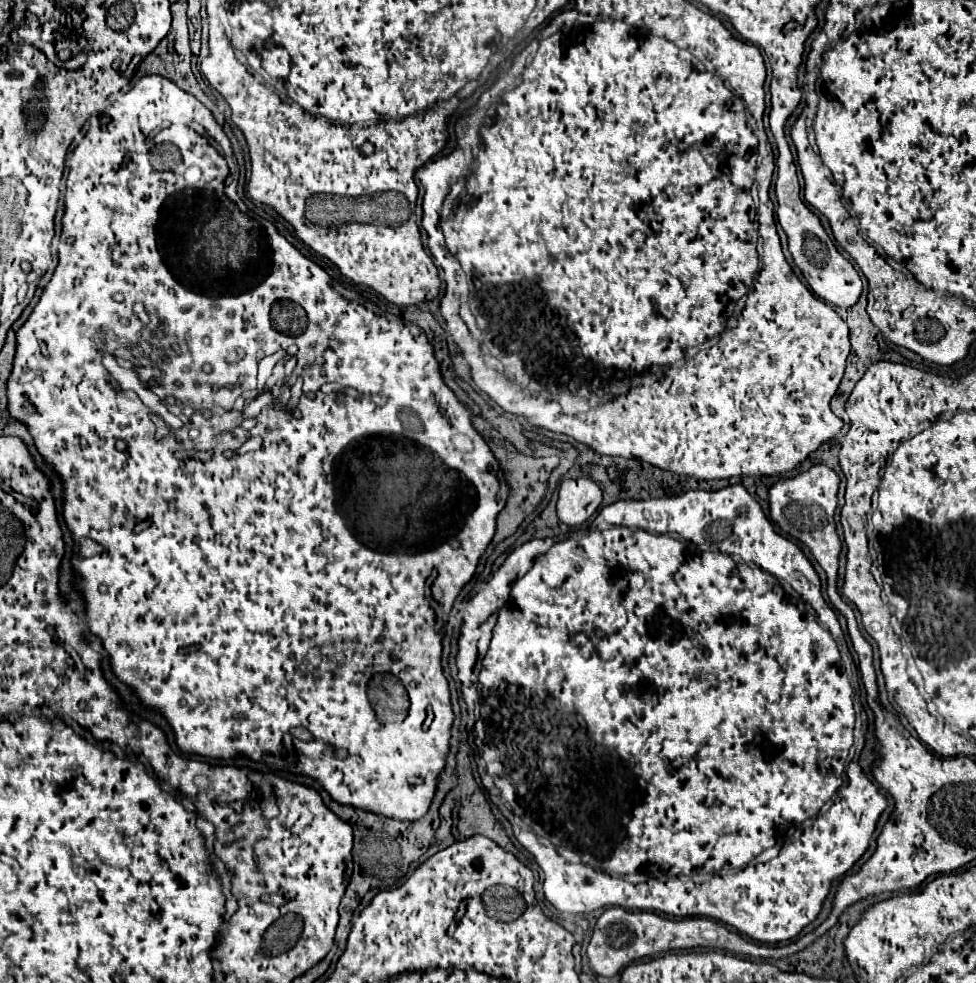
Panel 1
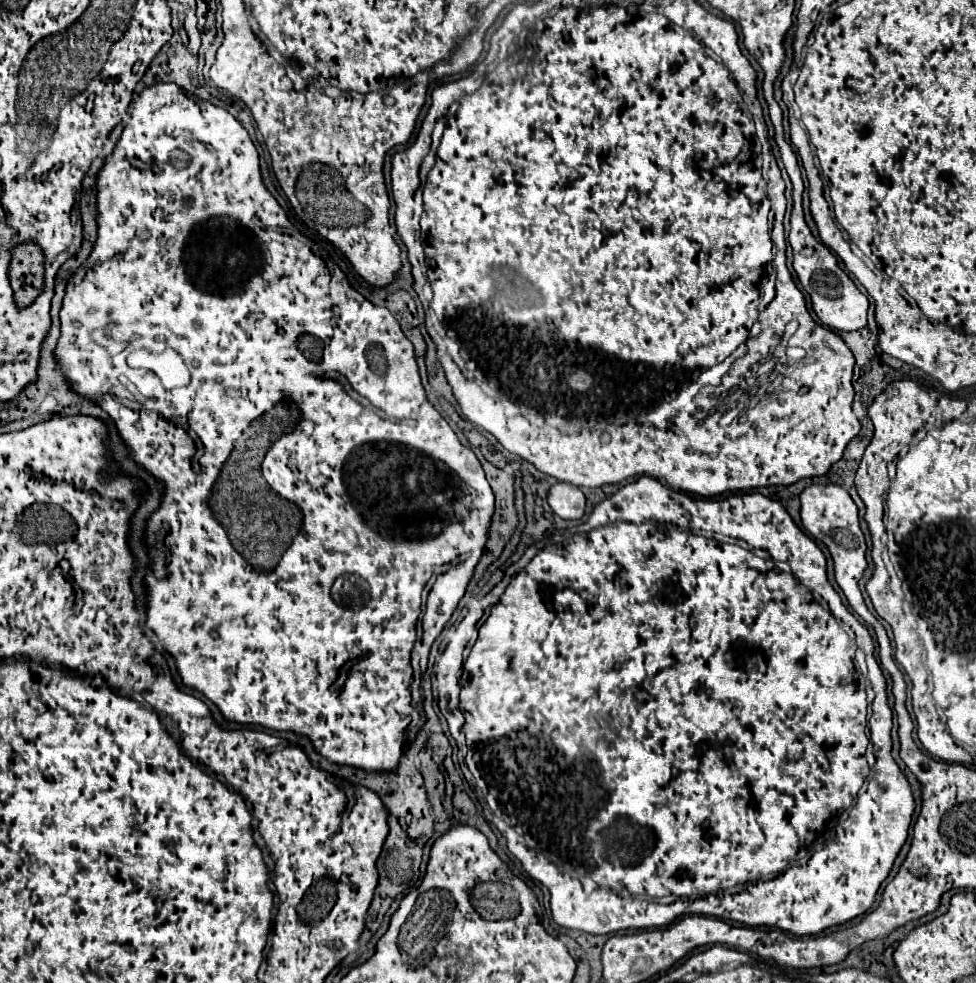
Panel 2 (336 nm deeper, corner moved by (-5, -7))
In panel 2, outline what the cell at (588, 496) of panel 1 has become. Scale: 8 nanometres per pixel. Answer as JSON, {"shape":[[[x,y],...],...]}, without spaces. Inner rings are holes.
{"shape":[[[554,484],[548,492],[550,508],[564,520],[580,520],[586,508],[586,496],[576,486]]]}

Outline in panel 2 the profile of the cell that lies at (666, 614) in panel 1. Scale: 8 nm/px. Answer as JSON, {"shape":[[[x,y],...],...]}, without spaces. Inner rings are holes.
{"shape":[[[642,476],[642,478],[640,478],[640,480],[636,480],[636,482],[632,482],[632,484],[634,484],[634,488],[640,488],[640,490],[638,490],[638,492],[636,492],[636,490],[632,490],[632,492],[622,492],[622,488],[620,488],[620,490],[618,490],[618,492],[616,492],[616,494],[614,494],[614,496],[612,496],[612,498],[608,498],[608,500],[604,500],[604,502],[602,502],[602,504],[600,504],[600,506],[598,506],[598,508],[596,508],[596,510],[594,510],[594,512],[592,512],[592,516],[590,516],[590,518],[588,518],[588,522],[586,522],[586,524],[580,524],[580,526],[576,526],[576,528],[570,528],[570,530],[556,530],[556,532],[554,532],[554,534],[552,534],[552,536],[550,536],[550,538],[552,538],[552,540],[550,540],[550,542],[546,542],[546,546],[544,546],[544,548],[542,548],[542,550],[540,550],[540,552],[538,552],[538,547],[537,547],[537,546],[536,546],[536,545],[535,545],[535,544],[533,544],[533,545],[531,545],[531,546],[529,546],[529,547],[528,547],[528,548],[527,548],[527,550],[526,550],[526,551],[525,551],[525,553],[524,553],[524,555],[523,555],[523,556],[522,556],[522,557],[521,557],[521,558],[520,558],[520,559],[519,559],[519,560],[518,560],[518,561],[517,561],[517,562],[516,562],[516,563],[514,563],[514,564],[513,564],[513,565],[511,565],[511,566],[510,566],[510,567],[508,567],[508,568],[507,568],[507,569],[506,569],[506,570],[505,570],[505,571],[506,571],[506,575],[505,575],[505,576],[504,576],[504,580],[502,580],[502,582],[500,582],[500,583],[498,583],[498,584],[497,584],[497,585],[496,585],[496,586],[495,586],[495,587],[494,587],[494,588],[493,588],[493,589],[492,589],[492,590],[491,590],[491,591],[490,591],[490,592],[488,592],[488,594],[486,594],[486,596],[484,596],[484,598],[483,598],[483,599],[482,599],[482,600],[480,600],[480,602],[477,602],[477,601],[478,601],[478,600],[476,600],[476,599],[472,599],[472,598],[470,598],[470,602],[469,602],[469,603],[465,603],[465,606],[466,606],[466,608],[467,608],[467,611],[468,611],[468,613],[467,613],[467,614],[466,614],[466,615],[462,615],[462,616],[463,616],[463,618],[462,618],[462,620],[461,620],[461,622],[454,622],[454,623],[455,623],[455,626],[454,626],[454,628],[455,628],[455,630],[454,630],[454,632],[448,632],[448,633],[447,633],[447,634],[446,634],[446,636],[442,636],[442,637],[443,637],[443,640],[442,640],[442,642],[441,642],[441,643],[448,643],[448,648],[446,648],[446,650],[444,650],[444,652],[443,652],[443,653],[442,653],[442,652],[440,652],[440,655],[439,655],[439,657],[438,657],[438,659],[437,659],[437,660],[436,660],[436,661],[435,661],[435,664],[434,664],[434,673],[435,673],[435,674],[436,674],[436,682],[438,682],[438,706],[440,706],[440,712],[442,712],[442,714],[444,714],[444,718],[446,718],[446,722],[448,722],[448,728],[450,728],[450,734],[452,734],[452,738],[454,738],[454,740],[456,740],[456,744],[457,744],[457,747],[458,747],[458,759],[459,759],[459,764],[460,764],[460,766],[461,766],[461,767],[460,767],[460,769],[461,769],[461,771],[462,771],[462,773],[463,773],[463,774],[464,774],[464,777],[465,777],[465,779],[466,779],[466,780],[467,780],[467,781],[470,781],[470,782],[471,782],[471,781],[472,781],[472,782],[473,782],[473,781],[474,781],[474,778],[476,778],[476,786],[478,786],[478,788],[480,788],[480,790],[482,790],[482,792],[484,792],[484,798],[486,798],[486,802],[488,802],[488,806],[490,806],[490,810],[492,810],[492,812],[494,812],[494,816],[498,816],[498,818],[502,818],[502,820],[504,820],[504,822],[506,822],[506,824],[508,824],[508,826],[512,826],[512,828],[522,828],[522,834],[524,834],[524,838],[526,838],[526,844],[528,844],[528,848],[526,848],[526,850],[510,850],[510,852],[512,852],[512,854],[514,854],[514,856],[516,856],[516,858],[518,858],[518,860],[520,860],[520,862],[522,862],[522,868],[524,868],[524,870],[526,870],[526,874],[528,874],[528,876],[530,876],[530,878],[534,878],[534,880],[538,880],[538,882],[542,882],[542,884],[544,884],[544,886],[548,886],[548,890],[550,890],[550,910],[552,910],[552,918],[554,918],[554,922],[556,922],[556,924],[560,924],[560,926],[566,926],[566,928],[574,928],[574,930],[582,930],[582,932],[588,932],[588,934],[612,934],[612,932],[618,932],[618,930],[626,930],[626,928],[652,928],[652,926],[654,926],[654,928],[660,928],[660,926],[666,926],[666,924],[670,924],[670,922],[672,922],[672,920],[674,920],[674,918],[678,918],[678,916],[684,916],[684,914],[702,914],[702,916],[714,916],[714,918],[720,918],[720,920],[730,920],[730,922],[740,922],[740,924],[744,924],[744,926],[754,926],[754,928],[756,928],[756,926],[770,926],[770,928],[778,928],[778,930],[782,930],[782,932],[788,932],[788,934],[794,934],[794,936],[814,936],[814,934],[820,934],[820,932],[824,932],[824,930],[826,930],[826,928],[830,928],[830,926],[840,926],[840,924],[844,924],[844,922],[848,922],[848,920],[852,920],[852,918],[856,918],[856,916],[860,916],[860,914],[864,914],[864,912],[866,912],[866,910],[868,910],[868,908],[870,908],[870,906],[872,906],[872,904],[874,904],[874,898],[876,898],[876,892],[878,892],[878,888],[880,888],[880,884],[882,884],[882,880],[884,880],[884,878],[886,878],[886,876],[888,876],[888,872],[890,872],[890,868],[892,868],[892,864],[894,864],[894,858],[896,858],[896,856],[898,856],[898,852],[900,852],[900,848],[902,848],[902,844],[904,844],[904,842],[906,842],[906,836],[908,836],[908,826],[910,826],[910,820],[912,820],[912,812],[914,812],[914,798],[912,798],[912,792],[910,792],[910,784],[908,784],[908,780],[906,780],[906,778],[904,778],[904,774],[902,774],[902,772],[900,772],[900,768],[898,768],[898,764],[896,764],[896,762],[894,762],[894,758],[892,758],[892,756],[890,756],[890,750],[892,750],[892,740],[890,740],[890,728],[892,728],[892,712],[890,712],[890,706],[888,706],[888,696],[886,696],[886,680],[884,680],[884,676],[882,676],[882,670],[880,670],[880,666],[878,666],[878,664],[876,664],[876,658],[874,658],[874,646],[872,646],[872,638],[870,638],[870,634],[868,634],[868,630],[866,630],[866,628],[864,628],[864,626],[862,626],[862,624],[860,624],[860,622],[858,622],[858,618],[856,618],[856,616],[854,616],[854,614],[852,614],[852,612],[850,612],[850,610],[848,610],[848,608],[846,608],[846,606],[844,606],[844,604],[842,604],[842,598],[840,598],[840,594],[838,594],[838,592],[836,592],[836,590],[834,590],[834,588],[832,588],[832,584],[830,584],[830,582],[828,582],[828,578],[826,578],[826,558],[824,558],[824,554],[822,554],[822,550],[820,550],[820,548],[818,548],[818,546],[816,546],[816,544],[814,544],[814,540],[812,540],[812,538],[808,538],[808,536],[806,536],[806,534],[804,534],[804,532],[802,532],[802,530],[798,530],[798,528],[796,528],[796,526],[794,526],[794,522],[792,522],[792,518],[790,518],[790,514],[788,514],[788,512],[786,512],[786,510],[784,510],[784,508],[782,508],[782,506],[780,506],[780,504],[778,504],[778,502],[774,502],[774,500],[770,500],[770,498],[766,498],[766,496],[762,496],[762,494],[758,494],[758,492],[744,492],[744,494],[734,494],[734,496],[728,496],[728,498],[724,498],[724,500],[704,500],[704,498],[694,498],[694,496],[688,496],[688,494],[684,494],[684,492],[674,492],[674,490],[670,490],[670,488],[666,488],[666,486],[662,486],[662,484],[660,484],[660,482],[658,482],[658,480],[654,480],[654,478],[650,478],[650,476]],[[716,534],[724,534],[724,536],[730,536],[730,538],[738,538],[738,536],[740,536],[740,540],[744,540],[744,542],[748,542],[748,544],[750,544],[750,546],[754,546],[754,548],[762,548],[762,550],[766,550],[766,552],[768,552],[768,554],[770,554],[770,556],[772,556],[772,558],[770,558],[770,556],[766,556],[766,554],[764,554],[764,556],[760,556],[760,552],[750,552],[750,550],[746,550],[746,548],[742,548],[742,546],[736,546],[736,544],[730,544],[730,542],[726,542],[726,538],[724,538],[724,540],[722,540],[722,538],[716,538]],[[774,560],[778,560],[778,562],[786,562],[786,564],[788,564],[788,566],[790,566],[790,568],[792,568],[792,572],[784,572],[784,570],[780,570],[780,568],[776,568],[776,564],[774,564]],[[812,592],[818,592],[818,594],[820,594],[820,596],[822,596],[822,598],[824,598],[824,600],[826,600],[826,602],[828,602],[828,604],[830,604],[830,610],[826,610],[826,608],[824,608],[824,606],[820,606],[820,604],[818,604],[818,602],[816,602],[816,600],[814,600],[814,596],[812,596]],[[489,607],[492,607],[492,610],[490,610],[490,616],[488,616],[488,620],[486,620],[486,622],[484,622],[484,624],[482,624],[482,626],[480,626],[480,630],[478,630],[478,622],[480,622],[480,618],[482,618],[482,616],[484,616],[484,612],[486,612],[486,609],[487,609],[487,608],[489,608]],[[830,612],[832,612],[832,614],[834,614],[834,616],[836,616],[836,618],[840,618],[840,620],[844,620],[844,622],[846,622],[846,624],[848,624],[848,626],[850,626],[850,628],[852,628],[852,630],[854,630],[854,632],[856,632],[856,642],[858,642],[858,646],[860,646],[860,648],[861,648],[861,649],[862,649],[862,650],[864,650],[864,654],[866,654],[866,664],[867,664],[867,668],[868,668],[868,678],[869,678],[869,680],[870,680],[870,682],[872,682],[872,690],[874,690],[874,694],[876,694],[876,698],[874,698],[874,702],[872,702],[872,716],[870,716],[870,718],[869,718],[869,720],[868,720],[868,727],[869,727],[869,730],[870,730],[870,732],[872,732],[872,744],[874,744],[874,756],[876,756],[876,766],[874,766],[874,768],[872,768],[872,770],[868,770],[868,762],[866,762],[866,756],[864,756],[864,754],[866,754],[866,746],[868,746],[868,740],[866,740],[866,734],[864,734],[864,728],[866,728],[866,710],[868,710],[868,700],[866,700],[866,690],[864,690],[864,678],[862,678],[862,676],[860,676],[860,672],[858,672],[858,668],[856,668],[856,666],[854,666],[854,652],[856,652],[856,644],[854,644],[854,642],[852,642],[852,640],[850,640],[850,638],[848,638],[848,636],[846,636],[846,632],[844,632],[844,630],[842,630],[842,628],[840,628],[840,626],[838,626],[838,622],[836,622],[836,618],[834,618],[834,616],[832,616],[832,614],[830,614]],[[462,724],[464,724],[464,734],[466,734],[466,738],[465,738],[465,741],[458,741],[458,732],[462,732]],[[864,778],[866,778],[866,780],[868,780],[868,788],[866,788],[866,792],[864,792],[864,794],[858,794],[858,796],[852,796],[852,792],[856,792],[856,790],[860,790],[860,786],[862,786],[862,782],[864,782]],[[544,856],[548,856],[548,858],[550,858],[550,860],[552,860],[552,862],[554,862],[554,864],[556,864],[556,866],[558,866],[558,868],[566,868],[566,870],[572,870],[572,872],[574,872],[574,875],[573,875],[573,878],[572,878],[572,876],[568,876],[568,874],[566,874],[566,872],[562,872],[562,870],[558,870],[558,868],[556,868],[556,866],[554,866],[554,864],[552,864],[552,862],[550,862],[550,860],[548,860],[548,858],[544,858]],[[620,886],[632,886],[632,888],[636,888],[636,890],[634,890],[634,892],[620,892]]]}

